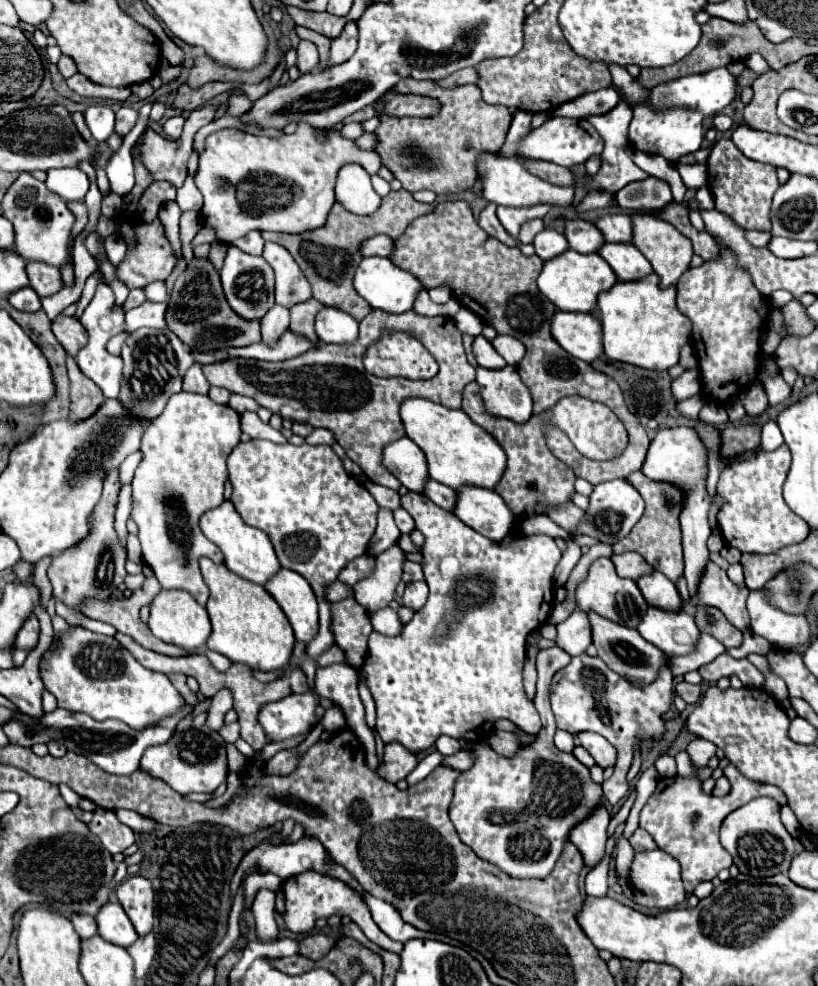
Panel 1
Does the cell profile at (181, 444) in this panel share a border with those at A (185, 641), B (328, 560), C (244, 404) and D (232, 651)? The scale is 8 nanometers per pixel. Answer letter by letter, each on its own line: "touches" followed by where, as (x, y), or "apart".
A: touches (187, 592)
B: touches (227, 459)
C: touches (233, 409)
D: touches (203, 577)

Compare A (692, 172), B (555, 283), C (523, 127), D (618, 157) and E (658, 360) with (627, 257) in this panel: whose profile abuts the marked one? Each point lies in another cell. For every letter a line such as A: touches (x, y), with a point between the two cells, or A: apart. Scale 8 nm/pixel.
A: apart
B: touches (608, 264)
C: apart
D: apart
E: touches (635, 280)

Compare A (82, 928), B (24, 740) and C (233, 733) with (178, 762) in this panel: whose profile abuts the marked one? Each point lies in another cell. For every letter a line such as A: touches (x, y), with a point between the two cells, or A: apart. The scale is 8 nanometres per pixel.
A: apart
B: touches (150, 746)
C: touches (221, 737)

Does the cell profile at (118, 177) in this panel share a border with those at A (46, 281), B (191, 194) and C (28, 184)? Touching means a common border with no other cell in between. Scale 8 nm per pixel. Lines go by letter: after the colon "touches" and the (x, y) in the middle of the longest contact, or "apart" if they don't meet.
A: apart
B: apart
C: apart

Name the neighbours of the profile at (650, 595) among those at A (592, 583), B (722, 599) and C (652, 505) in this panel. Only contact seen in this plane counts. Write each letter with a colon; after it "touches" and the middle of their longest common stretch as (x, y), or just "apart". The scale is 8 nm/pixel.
A: touches (641, 592)
B: apart
C: touches (665, 576)

